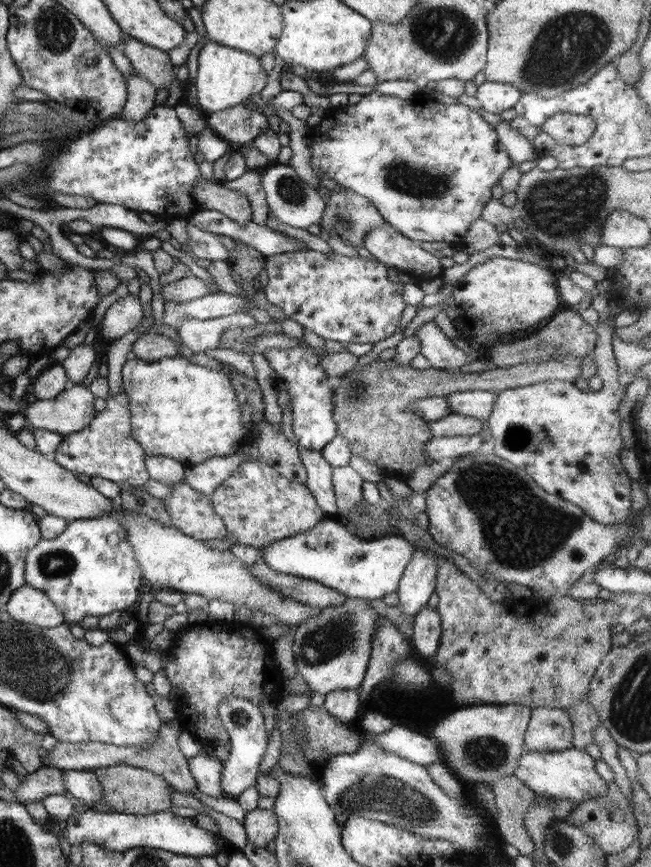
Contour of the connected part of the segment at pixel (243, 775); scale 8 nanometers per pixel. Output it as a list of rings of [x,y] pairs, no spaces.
[[[238,695],[229,696],[219,704],[221,721],[229,734],[230,750],[228,758],[223,763],[223,777],[221,780],[222,796],[236,798],[244,790],[255,786],[260,775],[259,766],[262,762],[269,741],[268,732],[264,727],[264,714],[260,705]]]

